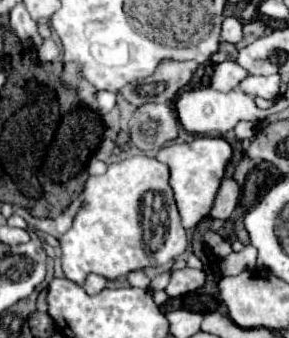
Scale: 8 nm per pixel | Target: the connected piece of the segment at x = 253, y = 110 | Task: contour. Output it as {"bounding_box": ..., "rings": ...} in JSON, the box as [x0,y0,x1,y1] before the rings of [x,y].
{"bounding_box":[175,87,269,137],"rings":[[[199,87],[199,89],[189,89],[183,91],[177,99],[175,105],[177,119],[185,127],[185,131],[193,135],[205,135],[205,137],[223,137],[227,131],[231,131],[239,121],[251,121],[251,123],[261,123],[269,111],[261,111],[253,97],[241,93],[241,88],[236,88],[221,93],[211,87]]]}

